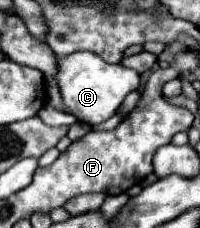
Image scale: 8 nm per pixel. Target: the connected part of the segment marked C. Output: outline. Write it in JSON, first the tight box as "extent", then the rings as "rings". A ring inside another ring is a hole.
{"extent":[57,50,139,126],"rings":[[[79,50],[67,56],[57,56],[57,84],[65,110],[79,122],[97,126],[117,112],[129,92],[139,88],[139,74],[123,64],[109,64],[93,52]]]}

